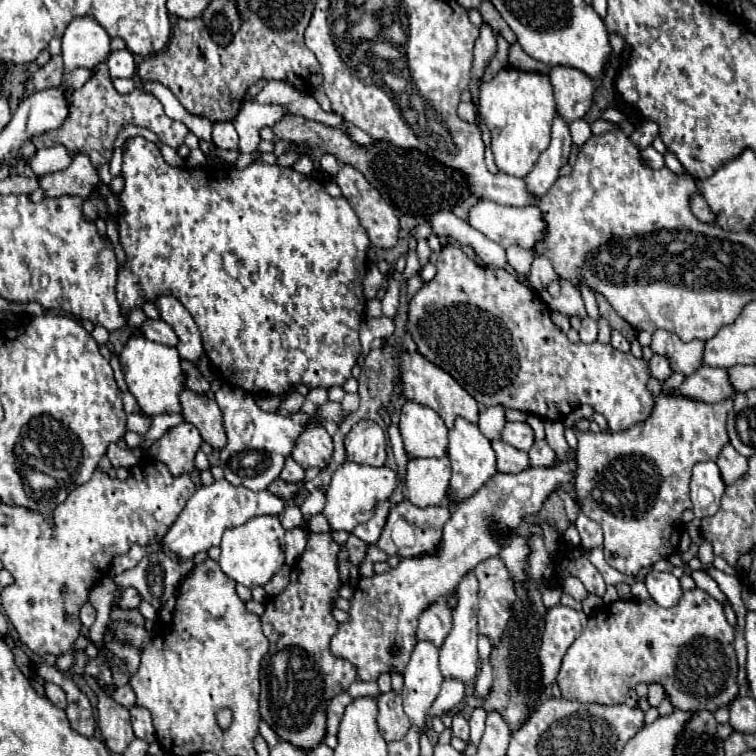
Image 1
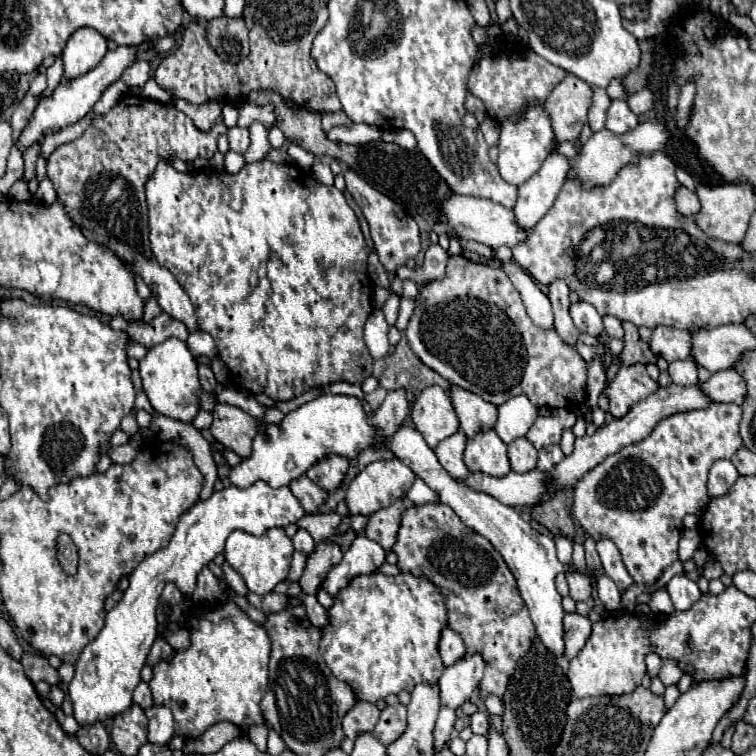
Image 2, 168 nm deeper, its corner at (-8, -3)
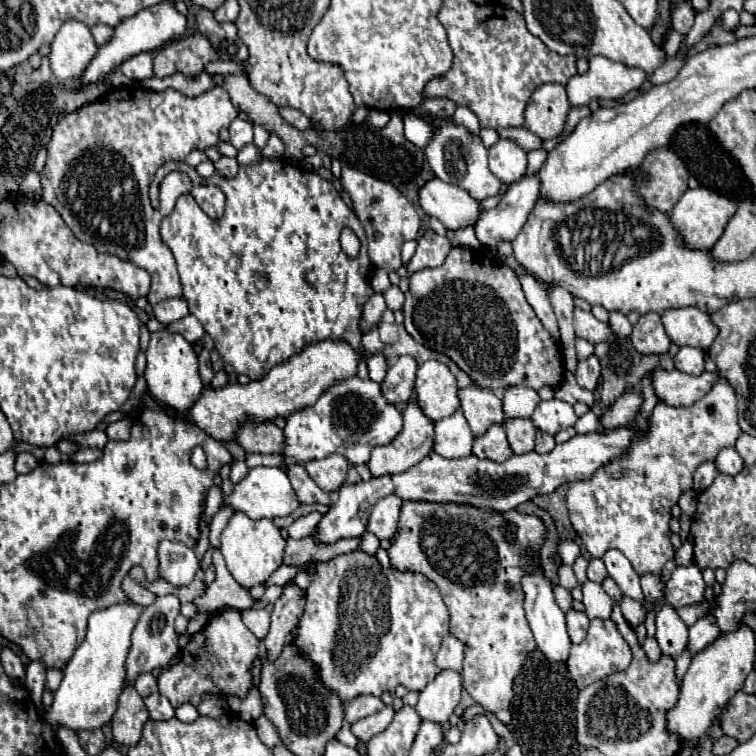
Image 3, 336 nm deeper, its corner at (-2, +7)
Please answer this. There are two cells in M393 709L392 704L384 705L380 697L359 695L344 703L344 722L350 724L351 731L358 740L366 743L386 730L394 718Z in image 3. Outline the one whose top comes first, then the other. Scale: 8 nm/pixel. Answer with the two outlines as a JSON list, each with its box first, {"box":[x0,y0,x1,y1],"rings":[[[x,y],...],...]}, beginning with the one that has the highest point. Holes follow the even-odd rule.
[{"box":[344,695,384,725],"rings":[[[372,695],[356,696],[350,702],[344,703],[344,722],[350,725],[355,724],[361,718],[375,714],[382,708],[384,708],[384,702],[380,700],[380,697]]]},{"box":[350,704,395,743],"rings":[[[387,704],[375,714],[361,718],[355,724],[350,725],[352,733],[355,734],[358,740],[363,740],[366,743],[373,736],[386,730],[394,718],[395,710],[393,709],[392,704]]]}]

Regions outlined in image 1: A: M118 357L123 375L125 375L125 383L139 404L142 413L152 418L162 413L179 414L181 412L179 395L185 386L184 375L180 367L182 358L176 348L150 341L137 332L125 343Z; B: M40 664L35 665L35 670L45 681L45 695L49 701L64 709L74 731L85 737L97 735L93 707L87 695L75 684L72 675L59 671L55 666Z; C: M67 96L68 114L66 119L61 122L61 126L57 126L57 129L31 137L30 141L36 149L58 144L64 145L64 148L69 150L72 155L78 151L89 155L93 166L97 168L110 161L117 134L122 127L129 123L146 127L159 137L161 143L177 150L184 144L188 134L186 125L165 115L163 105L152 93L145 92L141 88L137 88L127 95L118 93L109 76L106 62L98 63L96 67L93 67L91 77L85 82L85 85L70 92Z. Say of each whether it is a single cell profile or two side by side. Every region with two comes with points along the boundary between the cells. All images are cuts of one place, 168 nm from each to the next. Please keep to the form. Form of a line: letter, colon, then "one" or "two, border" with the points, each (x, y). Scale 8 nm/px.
A: one
B: two, border (45, 682), (54, 682), (62, 690), (65, 696), (64, 709)
C: one

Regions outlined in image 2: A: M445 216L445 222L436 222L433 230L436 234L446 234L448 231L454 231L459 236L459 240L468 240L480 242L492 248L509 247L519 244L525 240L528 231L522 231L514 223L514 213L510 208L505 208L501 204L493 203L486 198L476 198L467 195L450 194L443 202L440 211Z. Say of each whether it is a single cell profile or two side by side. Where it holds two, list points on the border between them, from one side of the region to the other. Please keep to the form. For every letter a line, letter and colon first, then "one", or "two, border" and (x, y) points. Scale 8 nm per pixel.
A: one

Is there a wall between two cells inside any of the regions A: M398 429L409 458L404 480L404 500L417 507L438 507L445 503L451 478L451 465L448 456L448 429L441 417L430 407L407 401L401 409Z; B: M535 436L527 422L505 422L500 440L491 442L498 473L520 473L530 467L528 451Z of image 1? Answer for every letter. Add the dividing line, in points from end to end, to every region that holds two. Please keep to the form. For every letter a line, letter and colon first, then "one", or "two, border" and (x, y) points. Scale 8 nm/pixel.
A: two, border (447, 456), (445, 455), (440, 458), (411, 457), (409, 459)
B: two, border (500, 440), (514, 446), (527, 452)

